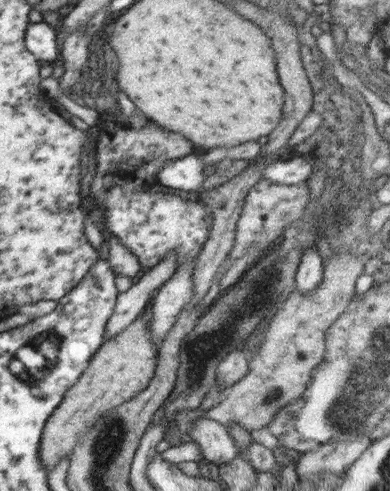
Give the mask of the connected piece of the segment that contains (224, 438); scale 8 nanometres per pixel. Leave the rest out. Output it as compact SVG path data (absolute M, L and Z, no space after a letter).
M204 416L199 418L189 432L192 442L200 445L205 461L215 465L230 463L237 457L237 446L227 428Z

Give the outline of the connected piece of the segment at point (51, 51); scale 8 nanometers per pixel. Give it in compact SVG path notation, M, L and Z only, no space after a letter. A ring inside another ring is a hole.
M44 21L29 23L25 32L26 48L41 63L47 64L58 56L58 42L54 28Z

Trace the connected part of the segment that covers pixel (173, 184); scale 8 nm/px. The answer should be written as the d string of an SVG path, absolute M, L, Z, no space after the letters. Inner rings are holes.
M195 155L175 158L164 163L164 166L159 170L158 182L170 188L194 191L206 178L203 173L206 166L207 164Z

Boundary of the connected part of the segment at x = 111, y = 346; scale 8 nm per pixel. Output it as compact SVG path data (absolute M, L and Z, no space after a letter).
M148 311L142 313L122 333L108 339L91 358L86 371L66 394L54 410L42 433L40 460L49 473L60 460L68 458L96 419L109 409L116 408L134 398L148 387L157 363L156 345L152 343L152 326Z

